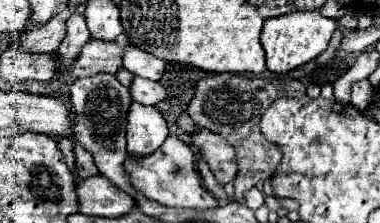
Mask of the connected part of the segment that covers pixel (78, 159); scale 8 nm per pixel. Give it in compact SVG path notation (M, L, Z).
M75 147L75 163L77 163L77 173L79 177L91 177L91 175L97 175L97 167L95 167L95 161L93 157L89 155L87 149L83 147Z

